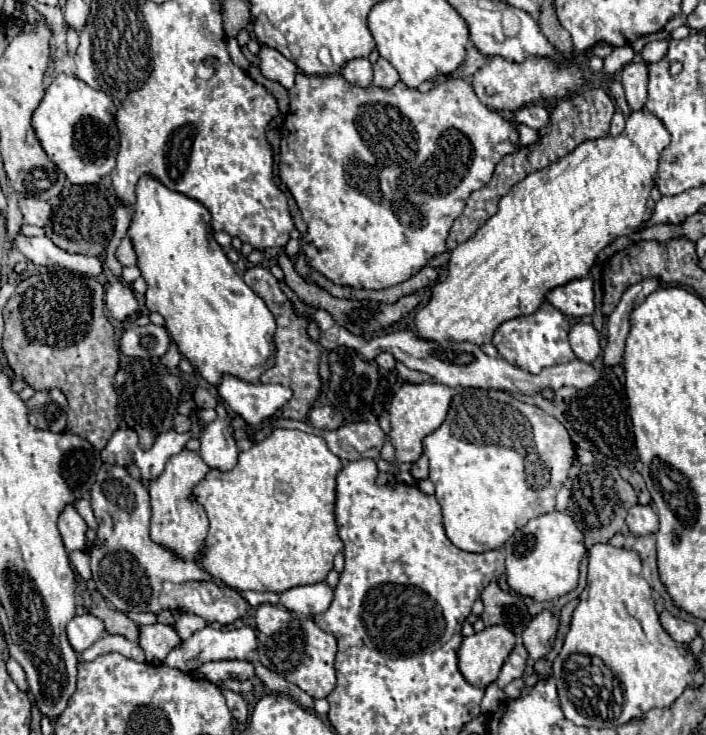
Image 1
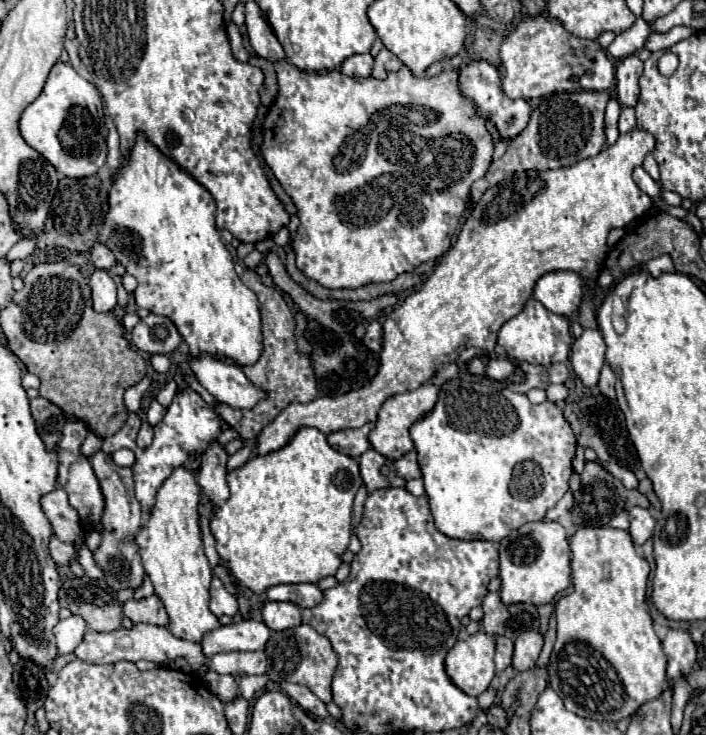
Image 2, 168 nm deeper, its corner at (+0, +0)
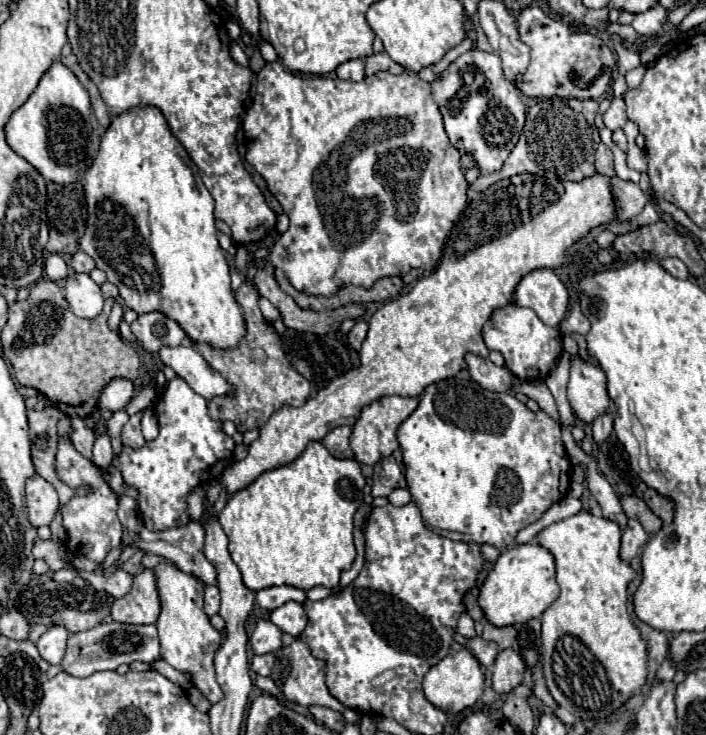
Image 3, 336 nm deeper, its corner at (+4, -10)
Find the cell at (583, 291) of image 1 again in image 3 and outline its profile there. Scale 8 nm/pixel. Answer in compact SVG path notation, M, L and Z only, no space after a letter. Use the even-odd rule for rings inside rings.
M537 268L519 280L513 302L535 310L547 326L559 326L569 306L569 294L553 270Z

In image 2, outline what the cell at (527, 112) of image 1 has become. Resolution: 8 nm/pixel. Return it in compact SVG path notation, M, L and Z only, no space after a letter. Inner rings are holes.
M473 60L469 62L461 72L459 72L459 88L461 94L471 98L477 106L479 106L479 114L487 120L491 120L503 138L515 138L529 122L529 114L531 114L531 106L525 100L509 100L503 96L503 92L499 90L499 70L493 68L491 64L483 62L483 60Z

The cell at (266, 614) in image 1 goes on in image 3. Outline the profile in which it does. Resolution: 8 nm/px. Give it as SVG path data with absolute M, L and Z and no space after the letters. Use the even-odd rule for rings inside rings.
M287 602L279 608L275 608L271 612L271 618L269 618L273 624L277 624L285 634L291 634L293 638L297 638L305 624L307 624L307 614L303 610L303 604L299 602Z

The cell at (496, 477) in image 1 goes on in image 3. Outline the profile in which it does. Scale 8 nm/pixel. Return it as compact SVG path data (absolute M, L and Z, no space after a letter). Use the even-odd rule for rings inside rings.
M447 378L441 382L435 382L431 386L425 388L425 392L419 398L417 408L411 412L411 416L401 422L401 426L397 428L397 440L403 452L403 466L405 466L405 478L407 478L407 488L415 500L415 504L421 510L423 522L439 532L463 532L467 536L473 538L473 542L477 544L491 544L499 550L503 550L509 542L513 542L515 534L533 524L535 520L539 520L539 516L543 516L543 512L547 512L555 502L559 502L559 498L565 496L565 492L569 492L569 470L571 470L571 462L569 456L565 452L565 448L561 446L561 430L559 424L555 420L551 420L543 410L539 412L531 412L523 402L519 402L513 394L507 392L489 392L485 388L481 388L477 382L467 380L467 378Z

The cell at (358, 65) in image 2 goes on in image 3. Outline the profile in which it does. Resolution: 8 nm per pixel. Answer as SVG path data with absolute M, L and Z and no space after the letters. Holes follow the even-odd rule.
M347 60L341 66L337 66L335 70L337 78L341 80L353 80L353 82L361 82L365 78L365 60Z

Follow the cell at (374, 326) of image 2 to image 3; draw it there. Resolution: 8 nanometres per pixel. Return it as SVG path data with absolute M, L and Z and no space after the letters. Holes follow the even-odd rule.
M357 320L355 326L351 328L351 332L347 334L349 344L351 344L355 350L359 350L361 344L363 344L363 340L365 340L365 334L367 334L367 322L365 322L365 320Z

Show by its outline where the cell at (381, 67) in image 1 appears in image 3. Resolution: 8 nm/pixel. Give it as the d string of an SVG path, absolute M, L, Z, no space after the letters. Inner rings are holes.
M379 52L379 54L371 54L365 58L365 70L367 70L367 76L371 76L381 70L387 70L391 74L401 74L405 68L399 66L397 62L393 62L387 52Z

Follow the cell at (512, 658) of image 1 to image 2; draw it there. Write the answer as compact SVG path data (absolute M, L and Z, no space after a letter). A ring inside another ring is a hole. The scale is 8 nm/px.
M497 636L497 654L495 654L495 666L497 672L503 672L507 666L511 666L513 660L513 640Z

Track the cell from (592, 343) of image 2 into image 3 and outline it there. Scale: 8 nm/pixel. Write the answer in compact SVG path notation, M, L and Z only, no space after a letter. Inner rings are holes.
M579 356L571 360L571 378L567 398L575 416L591 424L597 416L609 412L607 378L599 366L593 366Z

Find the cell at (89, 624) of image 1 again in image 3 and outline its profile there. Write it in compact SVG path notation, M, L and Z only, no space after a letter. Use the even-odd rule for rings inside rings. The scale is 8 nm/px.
M51 626L37 642L37 650L41 654L41 658L49 664L59 664L59 660L63 658L63 648L67 642L69 632L65 628L59 626Z

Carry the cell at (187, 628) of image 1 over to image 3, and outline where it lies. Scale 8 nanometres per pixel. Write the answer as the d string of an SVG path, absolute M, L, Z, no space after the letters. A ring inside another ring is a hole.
M159 564L155 568L157 588L161 596L161 614L157 620L161 658L167 660L173 668L183 672L189 682L199 688L199 692L211 702L217 704L223 698L223 692L215 680L213 656L221 646L221 634L209 624L209 616L203 612L203 584L185 572L179 572L175 564Z

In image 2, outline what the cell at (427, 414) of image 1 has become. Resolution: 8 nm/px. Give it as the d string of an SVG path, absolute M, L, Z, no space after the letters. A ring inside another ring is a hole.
M425 382L421 384L417 390L411 390L411 392L403 392L403 394L395 394L391 398L387 398L387 402L383 404L381 412L379 412L379 418L377 418L377 424L373 428L373 432L369 434L369 440L371 440L371 446L381 454L385 456L387 460L397 460L397 458L403 458L407 452L411 452L415 448L413 440L409 438L409 428L425 418L437 404L437 398L439 398L439 388L431 382Z

